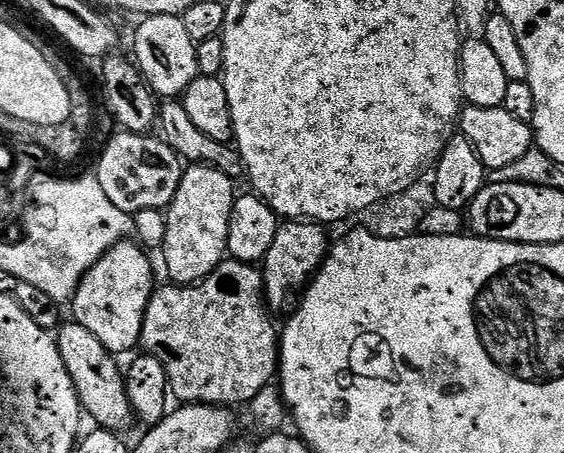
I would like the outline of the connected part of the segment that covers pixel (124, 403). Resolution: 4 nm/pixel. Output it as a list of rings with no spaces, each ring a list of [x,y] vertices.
[[[77,322],[63,323],[57,329],[56,339],[62,356],[66,358],[66,365],[70,376],[78,388],[83,407],[87,413],[94,415],[95,425],[106,430],[122,430],[129,420],[132,420],[132,409],[127,388],[127,377],[124,368],[117,364],[115,353],[109,352],[83,324]]]

